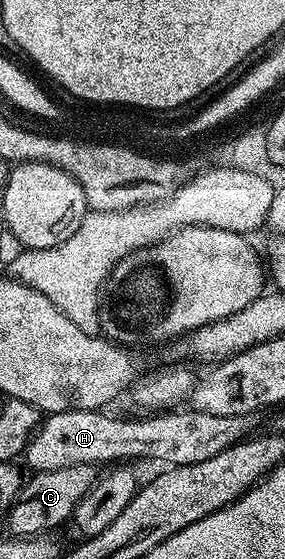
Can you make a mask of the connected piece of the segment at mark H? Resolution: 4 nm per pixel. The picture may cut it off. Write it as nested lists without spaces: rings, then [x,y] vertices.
[[[192,407],[185,408],[141,415],[138,421],[124,421],[121,417],[112,417],[109,411],[95,409],[50,413],[30,439],[23,461],[30,465],[33,473],[59,471],[59,467],[76,465],[105,467],[110,463],[128,462],[125,461],[128,457],[150,457],[153,461],[162,461],[162,466],[172,467],[203,463],[203,459],[215,459],[219,451],[227,451],[227,447],[238,445],[250,436],[250,415],[216,417]]]

